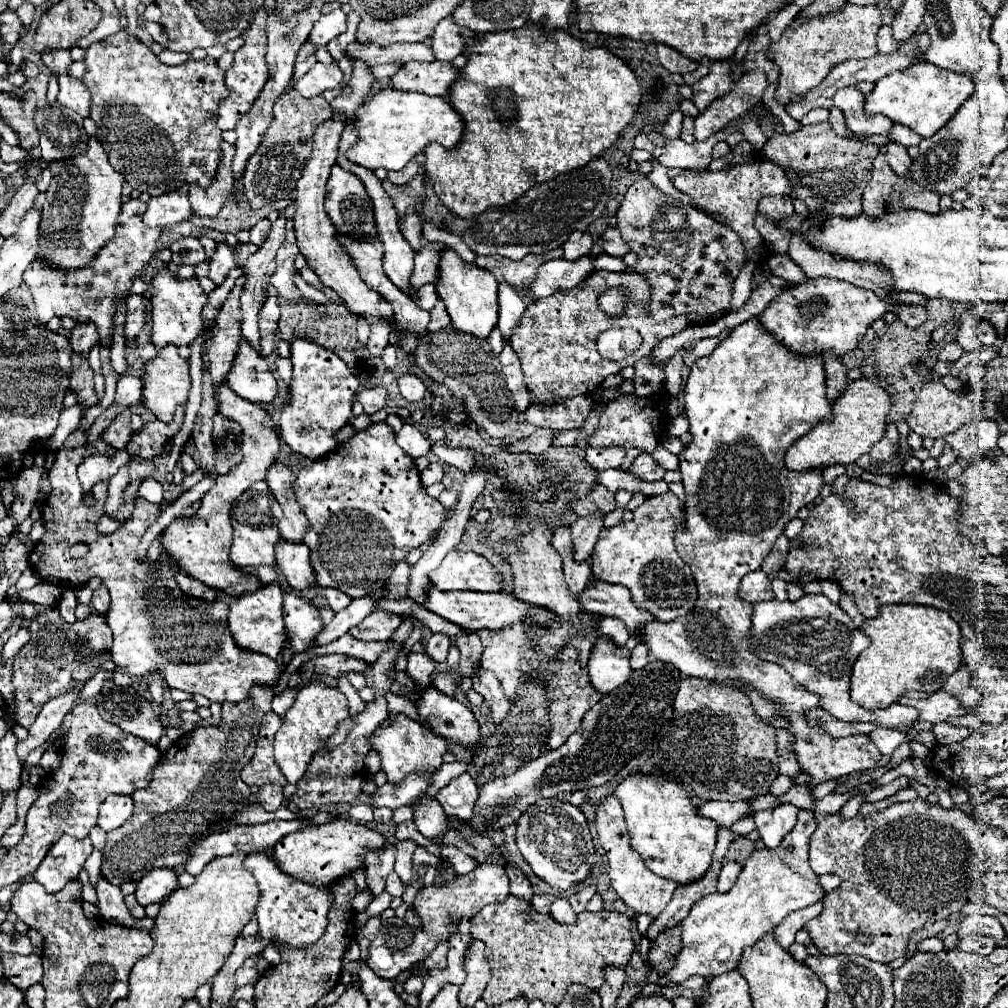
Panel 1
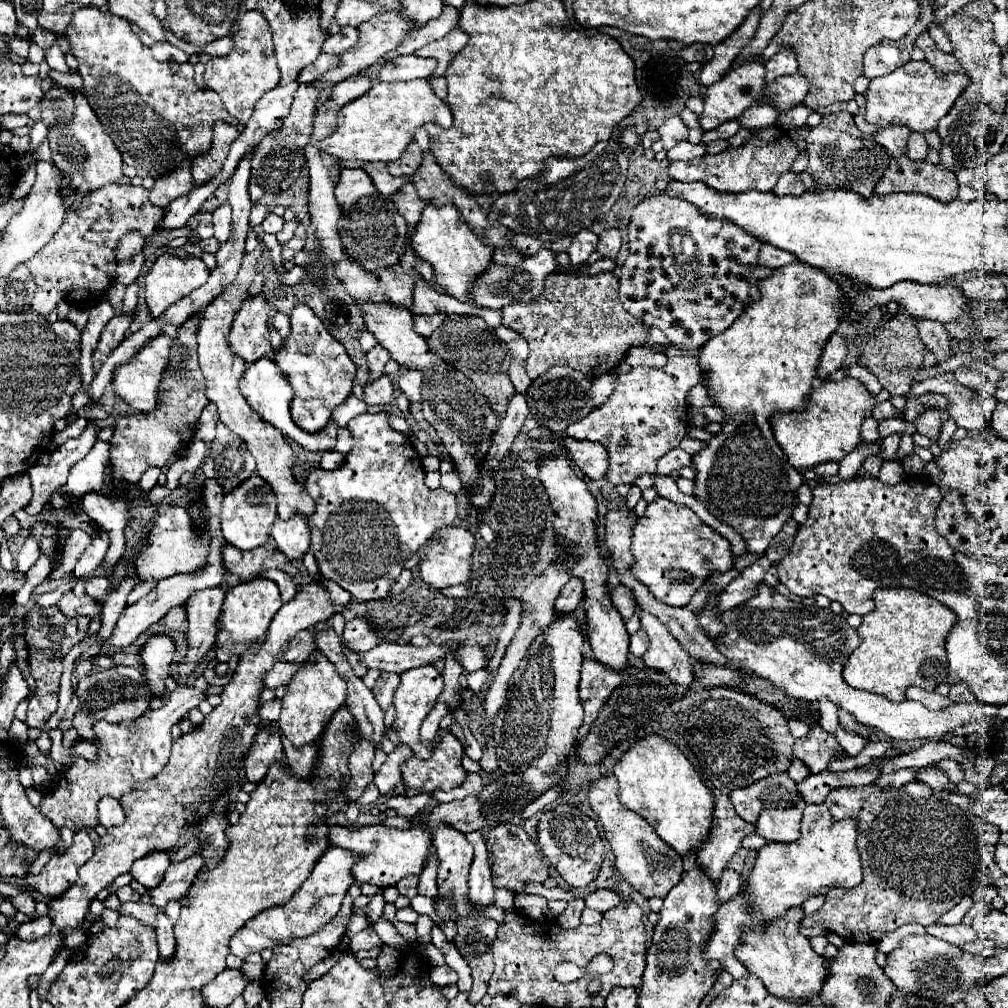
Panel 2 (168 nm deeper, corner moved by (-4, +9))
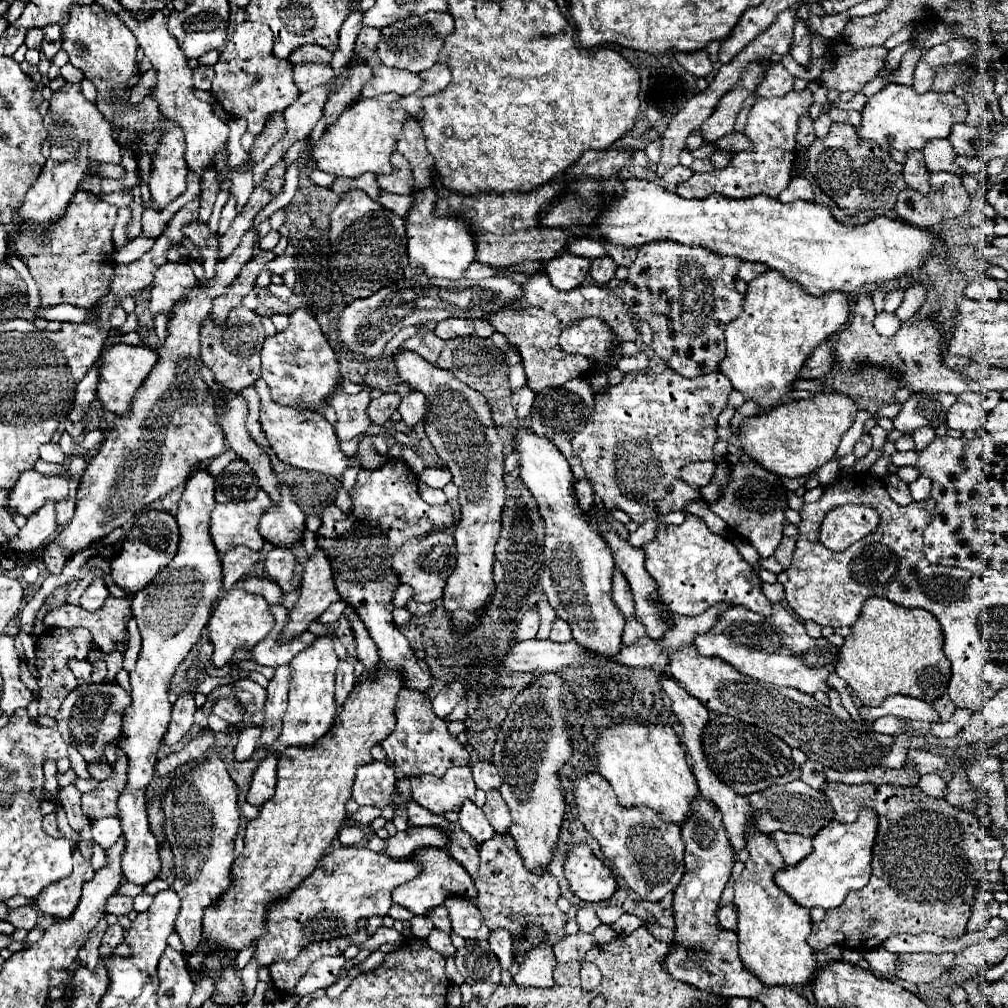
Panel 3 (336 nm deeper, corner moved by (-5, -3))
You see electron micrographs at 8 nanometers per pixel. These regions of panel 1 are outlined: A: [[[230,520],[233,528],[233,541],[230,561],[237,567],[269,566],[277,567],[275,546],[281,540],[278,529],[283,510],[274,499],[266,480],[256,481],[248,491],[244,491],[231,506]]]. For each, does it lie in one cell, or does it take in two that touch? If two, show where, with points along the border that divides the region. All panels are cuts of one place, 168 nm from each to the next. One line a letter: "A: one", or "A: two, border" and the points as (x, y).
A: one

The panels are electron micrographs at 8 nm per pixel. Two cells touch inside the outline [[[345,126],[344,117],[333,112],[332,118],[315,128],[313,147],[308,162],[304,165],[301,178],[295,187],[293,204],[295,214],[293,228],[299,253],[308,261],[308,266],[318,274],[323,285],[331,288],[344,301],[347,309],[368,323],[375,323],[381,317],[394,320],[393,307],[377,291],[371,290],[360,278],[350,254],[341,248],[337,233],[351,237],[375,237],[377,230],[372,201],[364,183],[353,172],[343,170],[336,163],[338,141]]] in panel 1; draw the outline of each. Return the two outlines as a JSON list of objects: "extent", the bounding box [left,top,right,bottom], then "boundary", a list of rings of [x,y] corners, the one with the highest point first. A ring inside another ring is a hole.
[{"extent":[292,112,394,323],"boundary":[[[333,112],[332,118],[325,120],[314,130],[312,153],[304,165],[292,199],[296,212],[293,218],[293,228],[296,232],[295,244],[297,244],[299,253],[302,253],[308,261],[309,268],[318,274],[323,285],[328,286],[340,296],[351,313],[357,317],[363,317],[368,323],[375,323],[381,317],[394,320],[394,311],[390,302],[362,281],[357,267],[350,259],[350,254],[345,248],[341,248],[340,241],[337,239],[337,229],[325,210],[326,183],[332,166],[336,163],[338,141],[340,141],[344,126],[343,115]]]},{"extent":[325,163,377,237],"boundary":[[[334,163],[326,183],[325,210],[337,233],[351,237],[375,237],[377,230],[373,215],[372,201],[364,188],[364,183],[353,172],[343,170]]]}]

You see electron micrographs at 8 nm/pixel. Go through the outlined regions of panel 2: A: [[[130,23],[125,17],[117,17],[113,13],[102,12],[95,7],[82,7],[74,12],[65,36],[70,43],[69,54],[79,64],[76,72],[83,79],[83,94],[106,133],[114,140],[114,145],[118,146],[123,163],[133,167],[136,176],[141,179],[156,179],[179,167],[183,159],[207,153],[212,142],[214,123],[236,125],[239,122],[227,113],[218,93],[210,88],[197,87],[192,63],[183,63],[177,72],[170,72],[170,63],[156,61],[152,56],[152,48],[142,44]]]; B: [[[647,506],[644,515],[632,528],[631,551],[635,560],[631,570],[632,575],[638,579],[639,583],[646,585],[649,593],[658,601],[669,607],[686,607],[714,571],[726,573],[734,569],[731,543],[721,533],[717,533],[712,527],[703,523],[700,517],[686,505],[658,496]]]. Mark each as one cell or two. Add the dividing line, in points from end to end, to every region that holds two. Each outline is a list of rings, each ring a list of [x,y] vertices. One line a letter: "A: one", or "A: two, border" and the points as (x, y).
A: one
B: one

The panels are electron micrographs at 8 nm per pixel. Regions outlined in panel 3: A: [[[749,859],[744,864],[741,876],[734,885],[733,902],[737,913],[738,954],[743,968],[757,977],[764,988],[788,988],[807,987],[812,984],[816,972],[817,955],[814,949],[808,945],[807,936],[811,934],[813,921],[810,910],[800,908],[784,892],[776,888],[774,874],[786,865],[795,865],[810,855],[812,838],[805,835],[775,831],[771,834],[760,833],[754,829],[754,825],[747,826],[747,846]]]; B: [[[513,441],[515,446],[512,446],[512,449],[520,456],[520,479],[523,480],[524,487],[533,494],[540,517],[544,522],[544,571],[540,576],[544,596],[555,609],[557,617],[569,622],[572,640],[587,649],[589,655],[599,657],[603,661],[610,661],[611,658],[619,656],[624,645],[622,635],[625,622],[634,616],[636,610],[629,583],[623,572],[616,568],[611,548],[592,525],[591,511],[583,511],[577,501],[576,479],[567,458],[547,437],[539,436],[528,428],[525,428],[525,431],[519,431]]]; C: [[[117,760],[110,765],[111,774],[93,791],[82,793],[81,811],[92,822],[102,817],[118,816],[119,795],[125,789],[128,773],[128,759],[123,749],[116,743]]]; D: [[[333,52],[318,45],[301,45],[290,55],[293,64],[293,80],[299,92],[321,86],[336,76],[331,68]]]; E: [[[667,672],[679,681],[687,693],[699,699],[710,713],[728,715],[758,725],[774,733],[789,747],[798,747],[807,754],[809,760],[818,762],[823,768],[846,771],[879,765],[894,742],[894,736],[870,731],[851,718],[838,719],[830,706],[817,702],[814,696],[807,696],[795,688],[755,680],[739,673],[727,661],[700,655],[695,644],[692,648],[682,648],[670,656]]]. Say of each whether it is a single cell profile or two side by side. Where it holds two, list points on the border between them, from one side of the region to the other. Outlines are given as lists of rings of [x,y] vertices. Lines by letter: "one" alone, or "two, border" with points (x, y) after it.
A: two, border (770, 834), (770, 838), (786, 864)
B: two, border (616, 568), (612, 573), (611, 599), (615, 607), (626, 619)
C: one
D: two, border (330, 64), (310, 62), (293, 65)
E: one

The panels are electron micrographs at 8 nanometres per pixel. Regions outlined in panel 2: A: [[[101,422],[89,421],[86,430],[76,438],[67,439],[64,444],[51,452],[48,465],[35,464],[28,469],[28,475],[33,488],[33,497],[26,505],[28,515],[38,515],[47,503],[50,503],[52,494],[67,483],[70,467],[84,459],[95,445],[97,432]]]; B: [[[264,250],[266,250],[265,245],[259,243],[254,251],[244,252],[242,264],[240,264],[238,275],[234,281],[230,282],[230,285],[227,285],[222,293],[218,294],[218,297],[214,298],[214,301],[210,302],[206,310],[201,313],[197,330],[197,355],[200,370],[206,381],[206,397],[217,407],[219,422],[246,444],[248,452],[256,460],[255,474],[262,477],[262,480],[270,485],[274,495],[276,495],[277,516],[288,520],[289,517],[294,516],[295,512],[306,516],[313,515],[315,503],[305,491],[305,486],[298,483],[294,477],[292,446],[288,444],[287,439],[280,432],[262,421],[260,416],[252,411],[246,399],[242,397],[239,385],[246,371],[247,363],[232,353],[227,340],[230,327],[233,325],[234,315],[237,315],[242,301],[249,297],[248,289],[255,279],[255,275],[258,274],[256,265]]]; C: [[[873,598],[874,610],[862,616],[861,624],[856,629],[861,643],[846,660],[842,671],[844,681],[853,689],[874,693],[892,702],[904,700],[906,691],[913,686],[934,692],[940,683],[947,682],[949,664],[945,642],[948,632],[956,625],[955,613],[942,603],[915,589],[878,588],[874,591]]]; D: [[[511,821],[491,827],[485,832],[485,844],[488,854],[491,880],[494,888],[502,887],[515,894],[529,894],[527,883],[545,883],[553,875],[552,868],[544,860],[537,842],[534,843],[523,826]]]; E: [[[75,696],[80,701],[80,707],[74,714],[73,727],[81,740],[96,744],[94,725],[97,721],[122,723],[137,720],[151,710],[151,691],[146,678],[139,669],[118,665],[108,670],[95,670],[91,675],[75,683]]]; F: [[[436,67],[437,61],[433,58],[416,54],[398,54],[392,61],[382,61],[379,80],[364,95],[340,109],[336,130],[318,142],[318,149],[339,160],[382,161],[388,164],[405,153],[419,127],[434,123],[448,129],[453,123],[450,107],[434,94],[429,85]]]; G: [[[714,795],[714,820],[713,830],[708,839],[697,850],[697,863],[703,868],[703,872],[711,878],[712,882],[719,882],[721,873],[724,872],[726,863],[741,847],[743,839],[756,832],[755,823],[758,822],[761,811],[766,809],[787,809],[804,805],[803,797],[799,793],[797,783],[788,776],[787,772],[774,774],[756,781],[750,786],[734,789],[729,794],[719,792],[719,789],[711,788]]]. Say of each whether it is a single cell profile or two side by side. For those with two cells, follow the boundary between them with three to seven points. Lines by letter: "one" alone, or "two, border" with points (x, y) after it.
A: one
B: one
C: one
D: one
E: one
F: two, border (378, 80), (405, 81), (414, 78), (428, 80)
G: two, border (729, 794), (734, 810), (744, 820), (754, 824)

